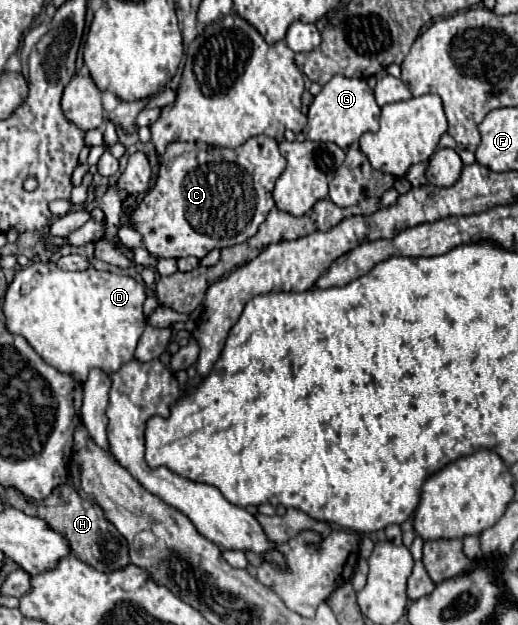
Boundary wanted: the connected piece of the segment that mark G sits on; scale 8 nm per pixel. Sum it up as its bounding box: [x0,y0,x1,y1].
[306,75,380,149]

